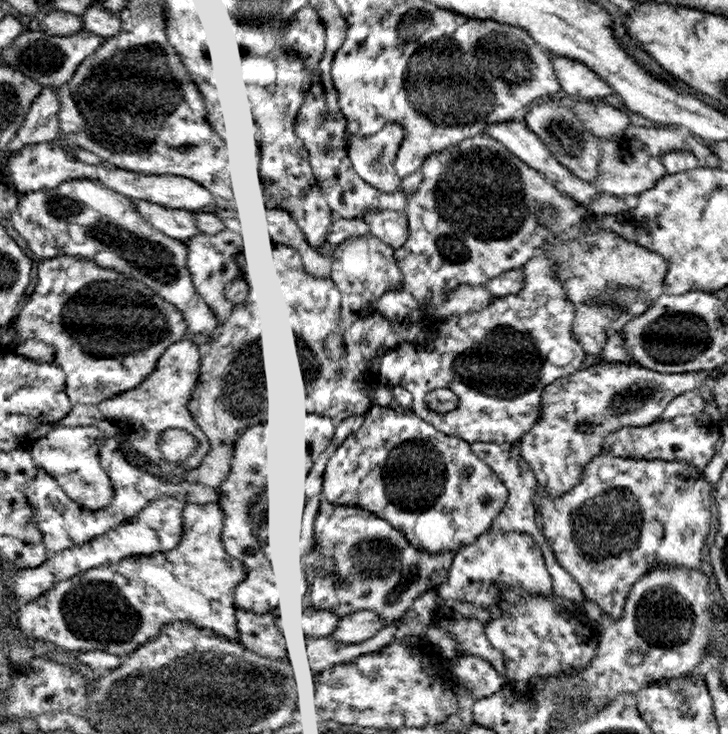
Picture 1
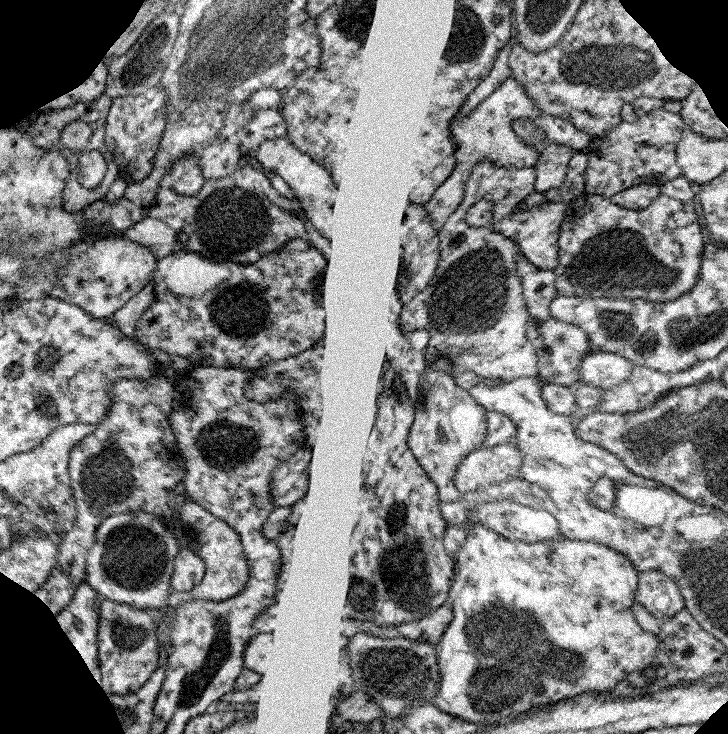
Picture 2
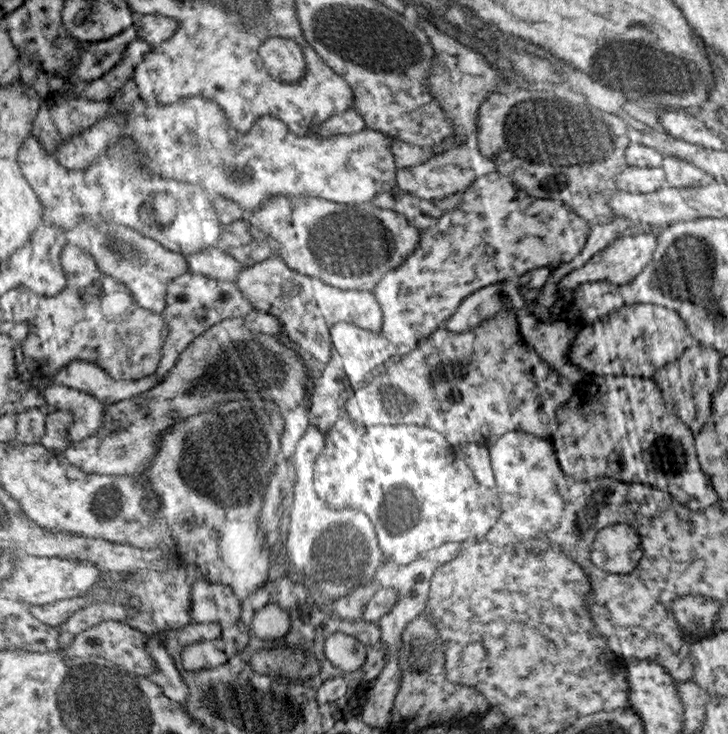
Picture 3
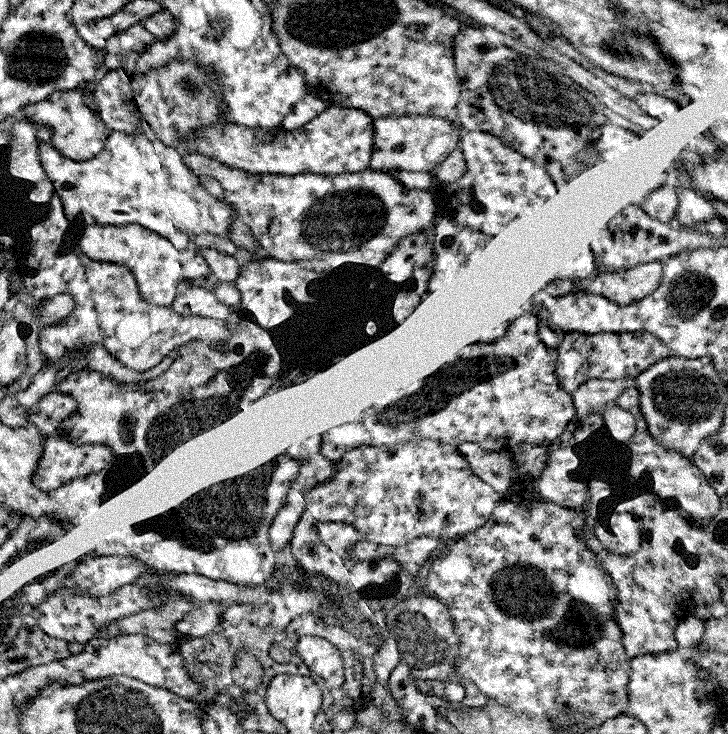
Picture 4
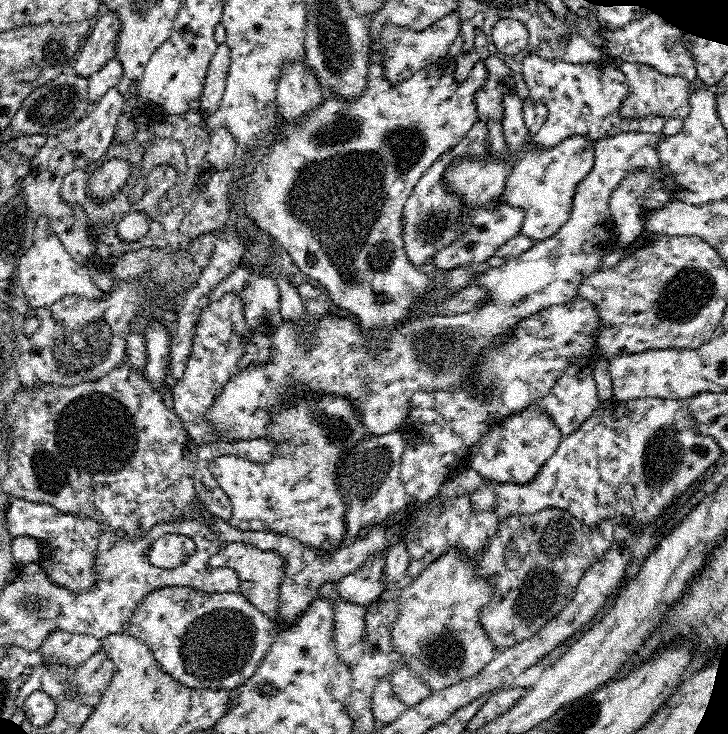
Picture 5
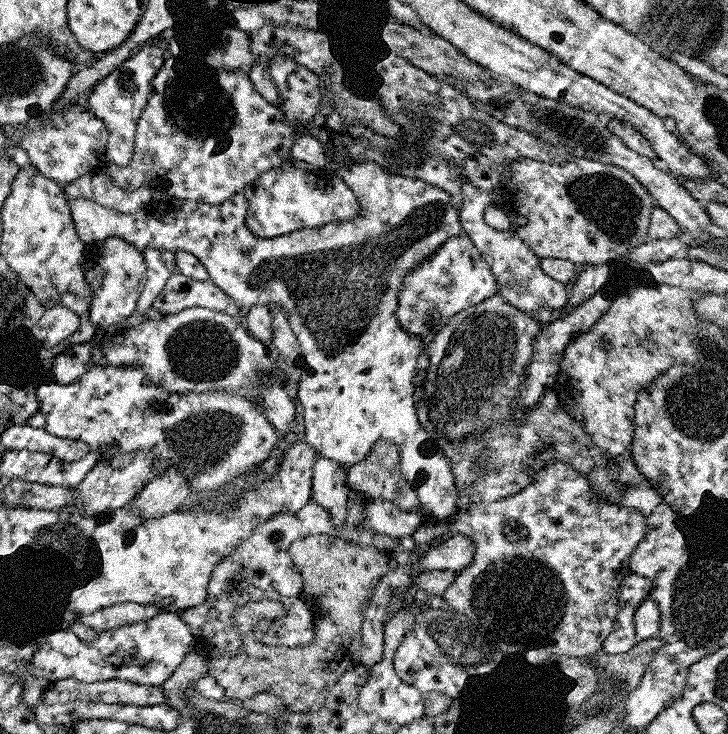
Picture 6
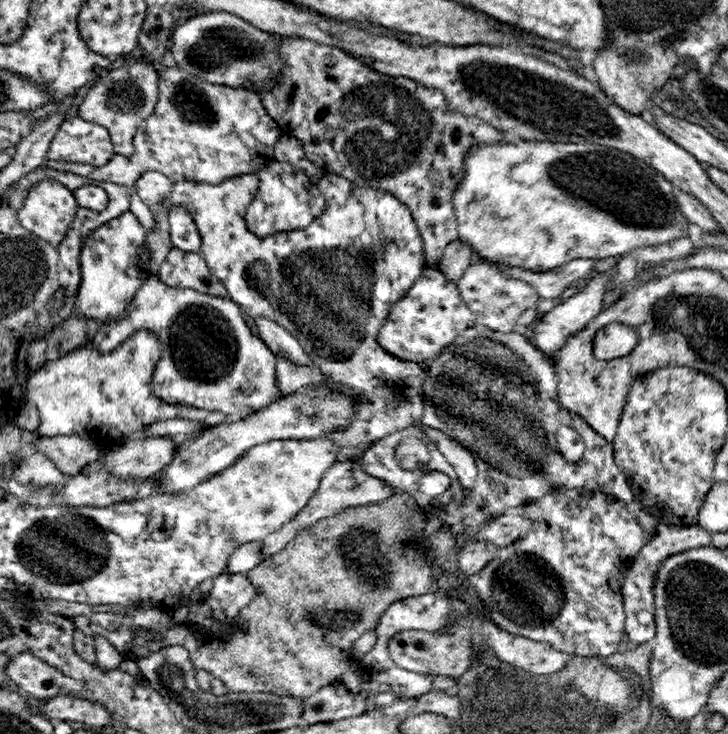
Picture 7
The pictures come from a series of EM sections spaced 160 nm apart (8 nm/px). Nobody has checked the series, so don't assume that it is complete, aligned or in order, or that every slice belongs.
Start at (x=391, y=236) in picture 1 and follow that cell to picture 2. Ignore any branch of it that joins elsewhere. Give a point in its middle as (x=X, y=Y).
(x=497, y=462)

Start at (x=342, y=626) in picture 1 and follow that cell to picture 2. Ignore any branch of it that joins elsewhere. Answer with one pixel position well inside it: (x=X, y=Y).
(x=186, y=176)

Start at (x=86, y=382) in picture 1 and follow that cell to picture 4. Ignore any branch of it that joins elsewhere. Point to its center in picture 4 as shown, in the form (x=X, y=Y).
(x=108, y=308)

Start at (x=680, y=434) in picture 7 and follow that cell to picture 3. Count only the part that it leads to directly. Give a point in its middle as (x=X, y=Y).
(x=690, y=383)

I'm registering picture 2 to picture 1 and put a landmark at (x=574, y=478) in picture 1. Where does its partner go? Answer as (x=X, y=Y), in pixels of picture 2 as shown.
(x=88, y=385)

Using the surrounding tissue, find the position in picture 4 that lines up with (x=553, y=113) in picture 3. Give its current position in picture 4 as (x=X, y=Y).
(x=543, y=78)

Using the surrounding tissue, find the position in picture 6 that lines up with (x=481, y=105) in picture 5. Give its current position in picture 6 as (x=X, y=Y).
(x=87, y=372)

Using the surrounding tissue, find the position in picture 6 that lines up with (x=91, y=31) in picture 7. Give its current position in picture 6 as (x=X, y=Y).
(x=86, y=26)

